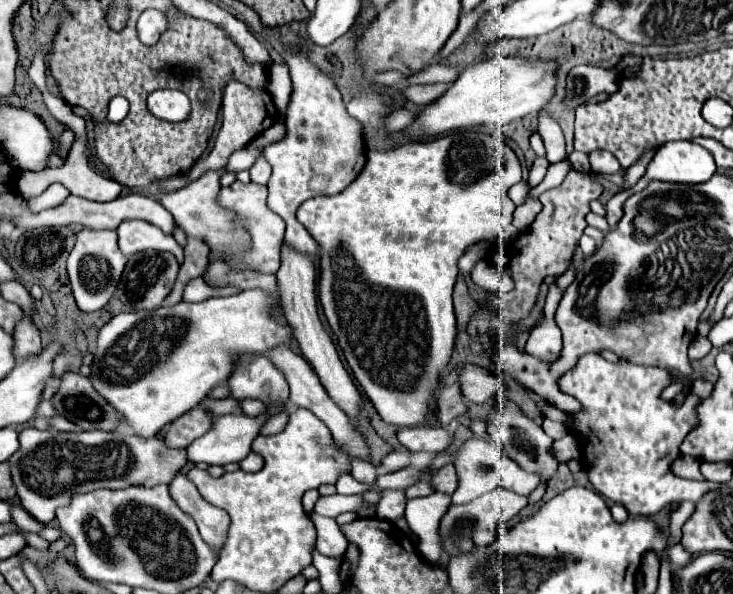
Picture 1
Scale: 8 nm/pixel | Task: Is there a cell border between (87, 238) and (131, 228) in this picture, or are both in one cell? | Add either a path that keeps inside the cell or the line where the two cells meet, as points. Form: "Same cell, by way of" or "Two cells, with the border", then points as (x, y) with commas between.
Two cells, with the border (116, 230), (119, 248), (122, 250), (122, 253), (124, 255), (127, 255), (129, 258)

